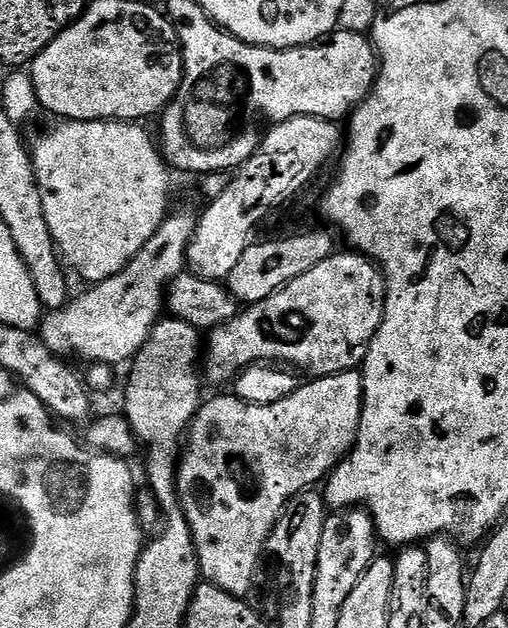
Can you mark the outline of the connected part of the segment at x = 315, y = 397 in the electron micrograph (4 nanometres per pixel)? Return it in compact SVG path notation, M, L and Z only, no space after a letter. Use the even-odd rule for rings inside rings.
M360 370L340 371L334 375L313 377L308 381L310 383L302 382L295 393L291 393L291 397L283 397L283 401L275 401L275 405L251 405L250 403L244 403L243 400L232 393L221 395L218 399L206 398L200 409L198 409L193 423L189 426L187 438L184 440L183 450L177 465L177 496L193 534L193 544L197 550L197 560L201 566L200 578L204 582L214 583L216 587L232 595L245 597L248 596L247 593L252 587L254 590L255 580L258 578L259 568L262 566L263 556L265 555L265 542L269 540L269 535L275 529L279 517L284 513L285 506L301 491L316 488L328 476L329 472L334 471L341 464L342 459L348 456L357 440L359 421L361 420L361 406L365 396L361 384Z

